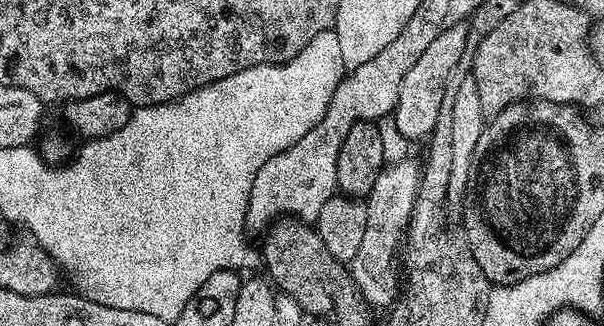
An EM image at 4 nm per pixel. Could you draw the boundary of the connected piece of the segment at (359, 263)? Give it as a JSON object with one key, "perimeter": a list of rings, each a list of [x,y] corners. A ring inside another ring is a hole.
{"perimeter":[[[408,157],[400,163],[384,166],[377,181],[373,181],[373,189],[365,196],[367,205],[365,234],[361,236],[361,246],[357,249],[357,257],[351,259],[349,270],[356,289],[363,296],[364,303],[372,308],[390,308],[401,291],[397,256],[400,254],[401,244],[404,242],[405,232],[411,221],[421,174],[420,164],[414,163],[413,159]]]}

